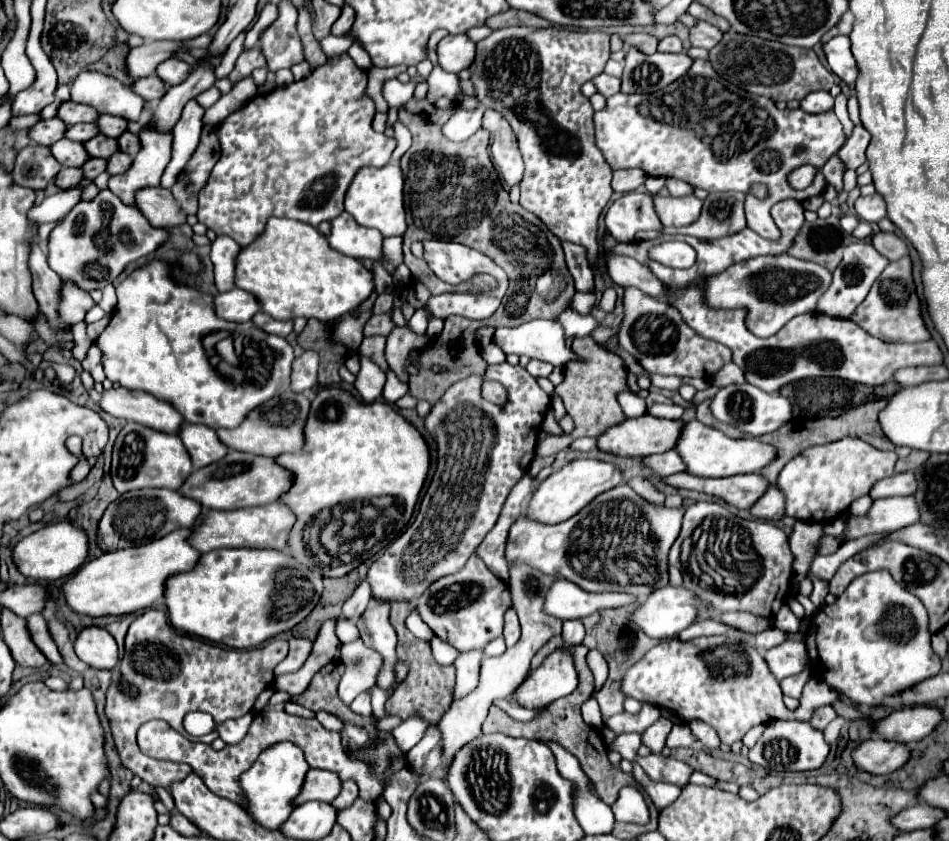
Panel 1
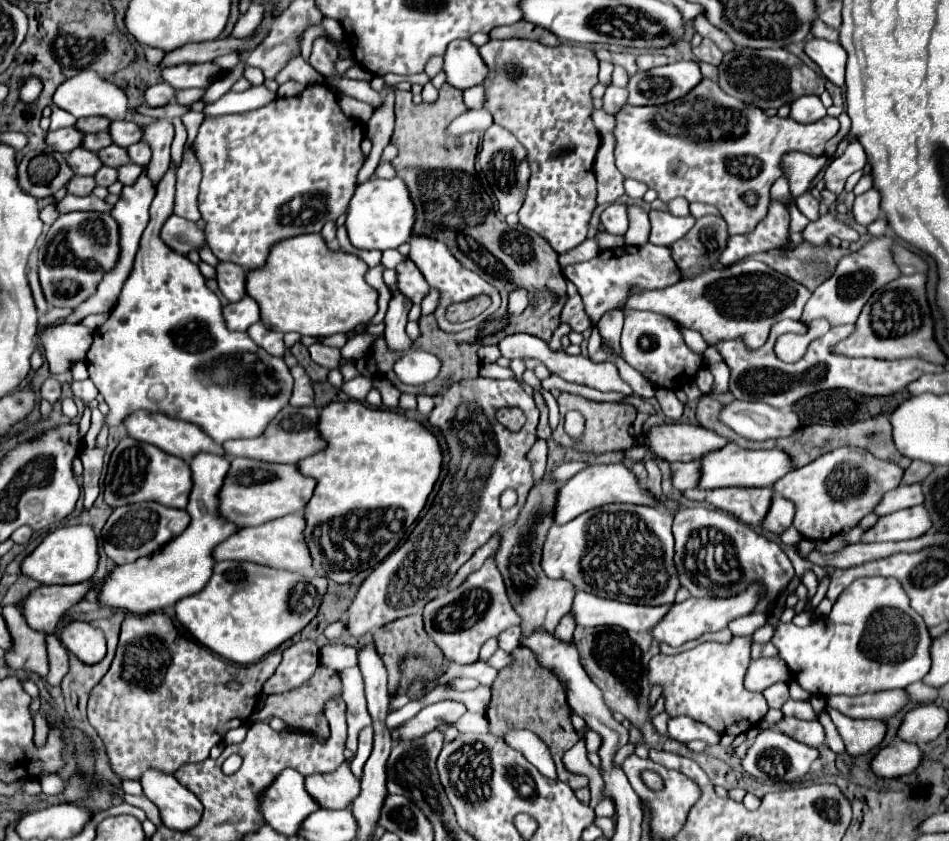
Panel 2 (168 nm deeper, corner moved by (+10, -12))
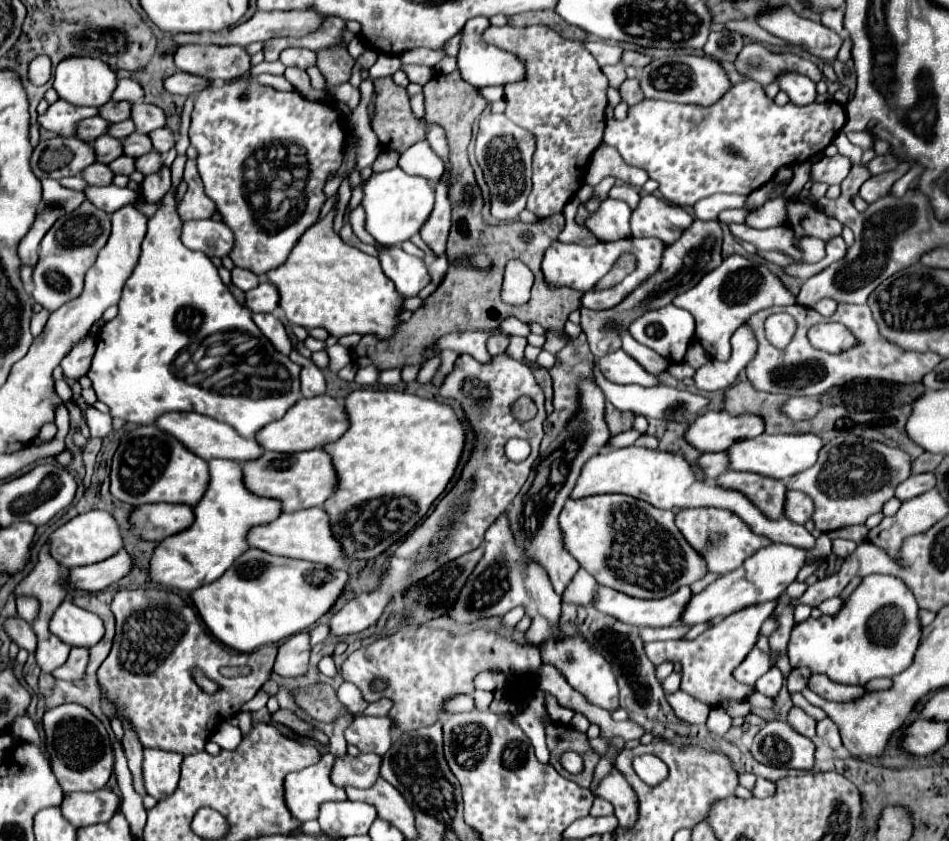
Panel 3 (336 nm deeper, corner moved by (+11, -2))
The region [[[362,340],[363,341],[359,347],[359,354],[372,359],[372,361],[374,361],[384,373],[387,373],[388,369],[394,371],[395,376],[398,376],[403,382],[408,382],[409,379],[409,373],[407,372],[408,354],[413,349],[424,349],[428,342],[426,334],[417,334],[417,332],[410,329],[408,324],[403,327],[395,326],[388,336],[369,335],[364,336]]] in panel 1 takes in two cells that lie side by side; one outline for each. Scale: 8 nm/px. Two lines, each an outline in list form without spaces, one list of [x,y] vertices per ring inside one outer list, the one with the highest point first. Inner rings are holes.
[[[408,324],[403,327],[395,326],[393,328],[393,331],[387,336],[385,358],[390,367],[389,369],[394,371],[395,376],[398,376],[403,382],[408,382],[408,354],[413,349],[424,349],[427,342],[426,334],[417,334],[417,332],[410,329]]]
[[[369,335],[364,336],[362,340],[363,341],[359,347],[359,354],[372,359],[372,361],[374,361],[384,373],[387,373],[390,368],[385,358],[387,336]]]

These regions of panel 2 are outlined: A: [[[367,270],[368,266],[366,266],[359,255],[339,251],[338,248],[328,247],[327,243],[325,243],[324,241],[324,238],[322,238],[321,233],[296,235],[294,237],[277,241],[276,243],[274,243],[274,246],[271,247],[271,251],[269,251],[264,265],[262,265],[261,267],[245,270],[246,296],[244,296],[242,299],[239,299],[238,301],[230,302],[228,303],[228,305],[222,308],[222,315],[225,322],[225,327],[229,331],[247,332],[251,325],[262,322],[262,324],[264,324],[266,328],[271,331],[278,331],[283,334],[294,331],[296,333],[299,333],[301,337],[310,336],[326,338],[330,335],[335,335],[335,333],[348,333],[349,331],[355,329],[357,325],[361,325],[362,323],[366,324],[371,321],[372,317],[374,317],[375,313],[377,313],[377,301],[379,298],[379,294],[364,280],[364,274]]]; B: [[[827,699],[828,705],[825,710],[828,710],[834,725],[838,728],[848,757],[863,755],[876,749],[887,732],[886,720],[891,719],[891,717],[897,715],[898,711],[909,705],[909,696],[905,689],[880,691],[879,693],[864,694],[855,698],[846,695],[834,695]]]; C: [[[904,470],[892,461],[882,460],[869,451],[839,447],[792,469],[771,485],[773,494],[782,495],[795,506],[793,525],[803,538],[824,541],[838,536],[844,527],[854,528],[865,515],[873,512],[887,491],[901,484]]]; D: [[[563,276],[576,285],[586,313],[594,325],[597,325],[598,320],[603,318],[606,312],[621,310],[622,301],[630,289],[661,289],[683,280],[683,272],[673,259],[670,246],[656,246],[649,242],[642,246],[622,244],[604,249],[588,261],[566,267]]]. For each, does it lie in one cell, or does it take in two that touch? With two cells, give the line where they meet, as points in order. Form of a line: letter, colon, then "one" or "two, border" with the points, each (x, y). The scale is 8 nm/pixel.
A: two, border (246, 296), (248, 295), (257, 304), (261, 321)
B: two, border (828, 704), (831, 708), (835, 708), (850, 718), (881, 719), (885, 721)
C: one
D: one

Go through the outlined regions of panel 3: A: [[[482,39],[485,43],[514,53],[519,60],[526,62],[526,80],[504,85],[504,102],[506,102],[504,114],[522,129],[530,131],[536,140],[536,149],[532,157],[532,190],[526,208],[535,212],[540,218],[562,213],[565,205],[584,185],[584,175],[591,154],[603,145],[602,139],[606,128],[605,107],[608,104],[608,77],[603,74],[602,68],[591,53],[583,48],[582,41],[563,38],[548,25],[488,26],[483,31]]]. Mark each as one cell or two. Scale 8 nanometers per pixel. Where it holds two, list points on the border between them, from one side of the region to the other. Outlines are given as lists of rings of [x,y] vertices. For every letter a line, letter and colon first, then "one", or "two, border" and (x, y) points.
A: one

